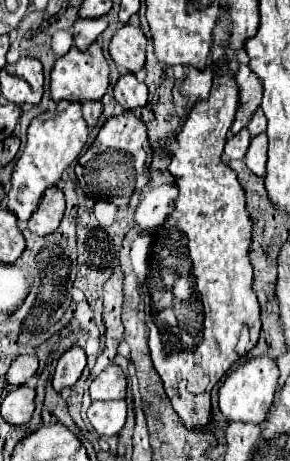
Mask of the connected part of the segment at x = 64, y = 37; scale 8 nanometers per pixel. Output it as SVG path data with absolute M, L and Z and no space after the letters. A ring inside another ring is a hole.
M59 30L53 34L53 40L51 40L51 48L57 56L65 56L69 52L69 48L73 46L73 38L71 38L71 32L67 30Z

